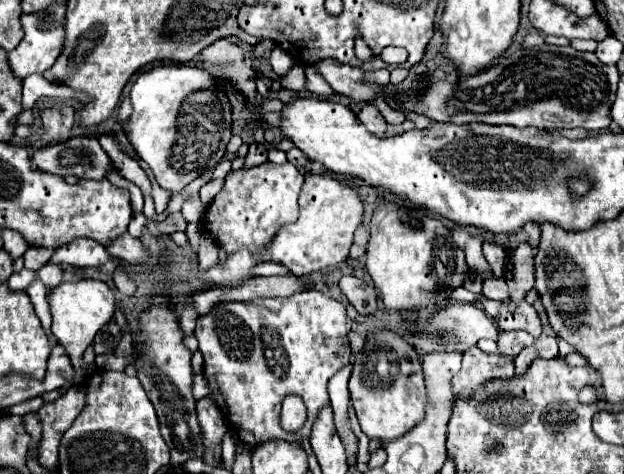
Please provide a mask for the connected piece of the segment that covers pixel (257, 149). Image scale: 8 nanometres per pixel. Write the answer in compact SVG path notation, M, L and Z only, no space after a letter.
M254 142L249 145L248 153L245 157L243 169L260 165L267 161L267 149L264 144Z

